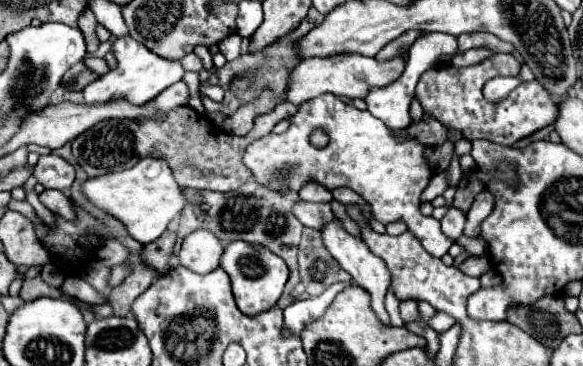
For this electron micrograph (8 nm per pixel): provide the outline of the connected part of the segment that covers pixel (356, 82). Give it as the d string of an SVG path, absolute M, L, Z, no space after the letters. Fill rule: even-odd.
M334 54L328 58L310 58L310 60L302 60L296 70L290 74L288 80L288 102L300 106L320 94L334 94L334 96L348 96L348 98L360 98L364 100L366 92L374 90L374 88L382 88L386 84L392 84L402 72L404 72L404 56L396 54L394 58L386 60L386 62L378 62L376 58L368 58L362 54Z

